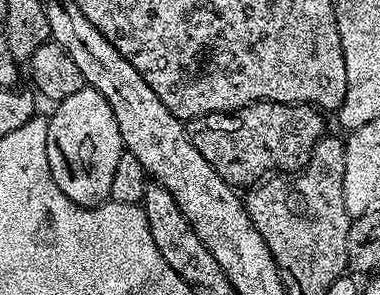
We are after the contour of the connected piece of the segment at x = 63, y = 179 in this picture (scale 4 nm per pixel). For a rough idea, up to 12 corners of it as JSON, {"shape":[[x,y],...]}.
{"shape":[[87,85],[48,115],[63,196],[100,206],[123,152],[115,112]]}

